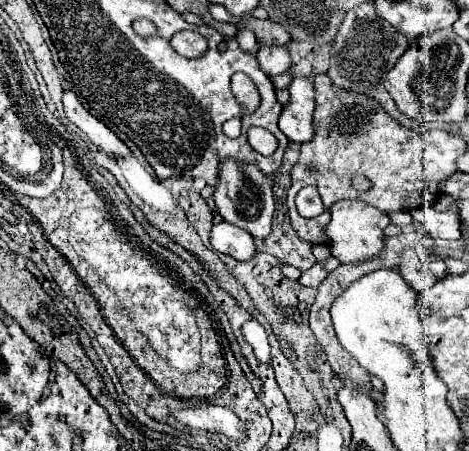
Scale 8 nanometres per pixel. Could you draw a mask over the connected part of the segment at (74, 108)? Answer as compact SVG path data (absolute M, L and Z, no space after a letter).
M63 91L63 107L67 117L103 151L107 151L111 157L127 157L131 155L129 147L97 117L93 117L75 97L73 91Z

